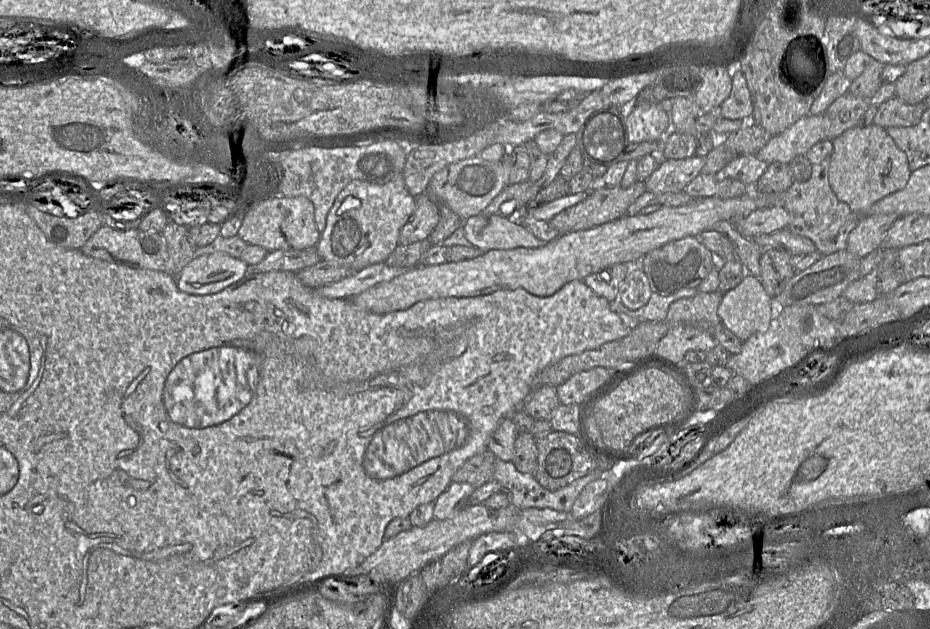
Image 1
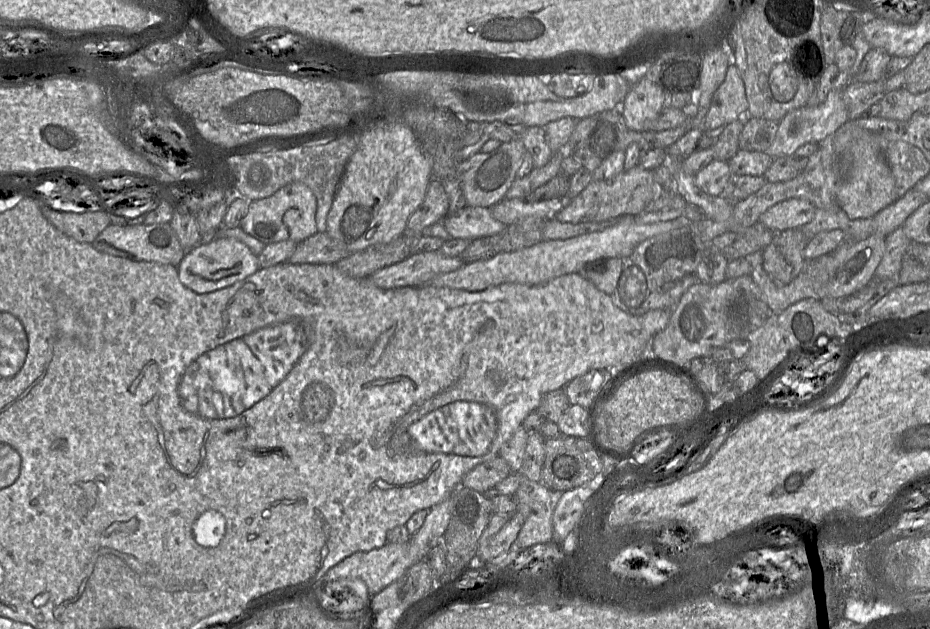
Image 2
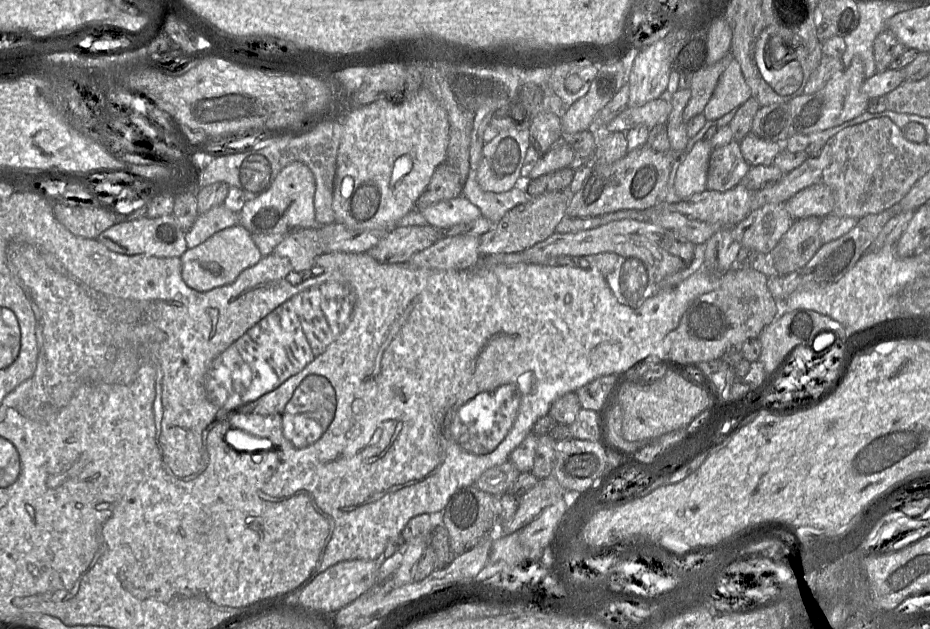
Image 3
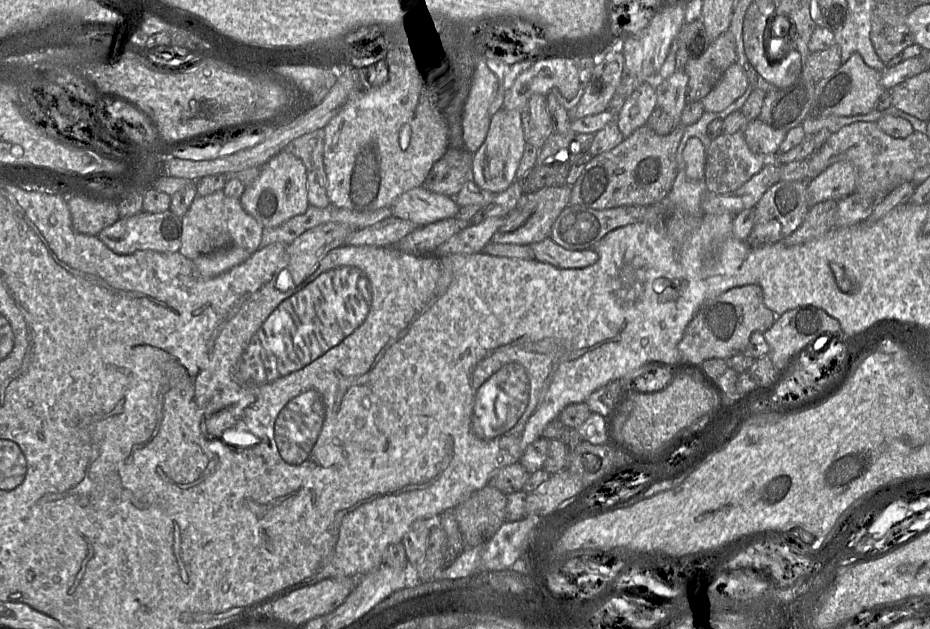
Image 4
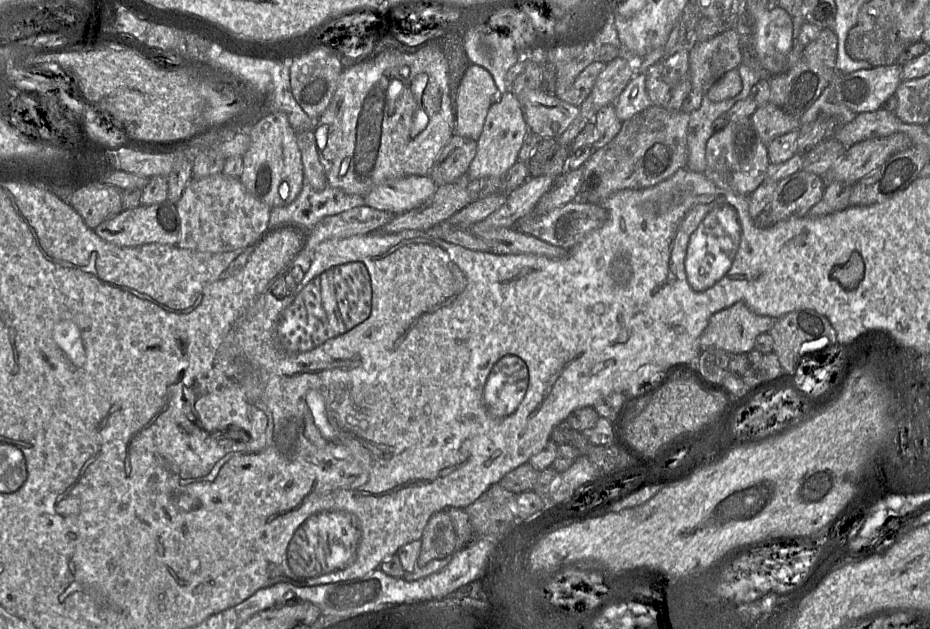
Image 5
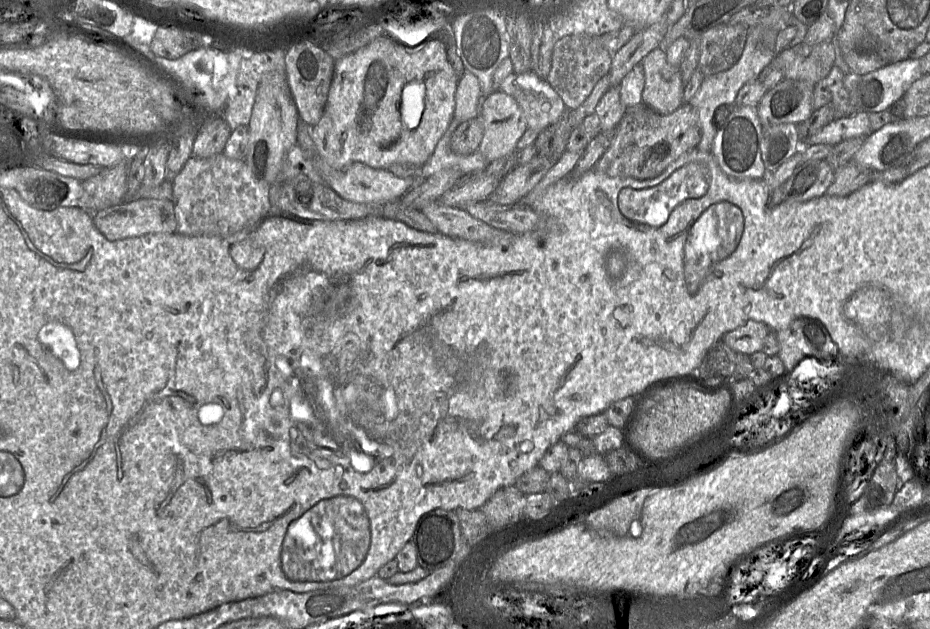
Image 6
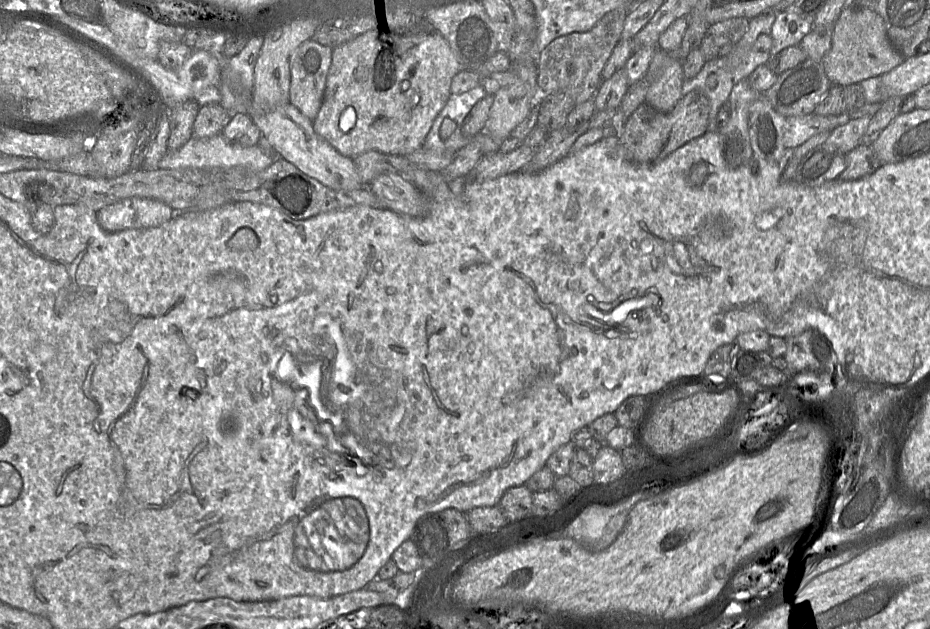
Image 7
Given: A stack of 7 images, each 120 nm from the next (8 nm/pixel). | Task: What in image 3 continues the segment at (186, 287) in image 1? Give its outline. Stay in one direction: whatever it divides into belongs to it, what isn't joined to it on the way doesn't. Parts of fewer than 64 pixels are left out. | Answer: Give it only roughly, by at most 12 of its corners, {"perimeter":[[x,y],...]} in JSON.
{"perimeter":[[236,224],[180,257],[188,287],[207,292],[234,282],[262,258]]}

